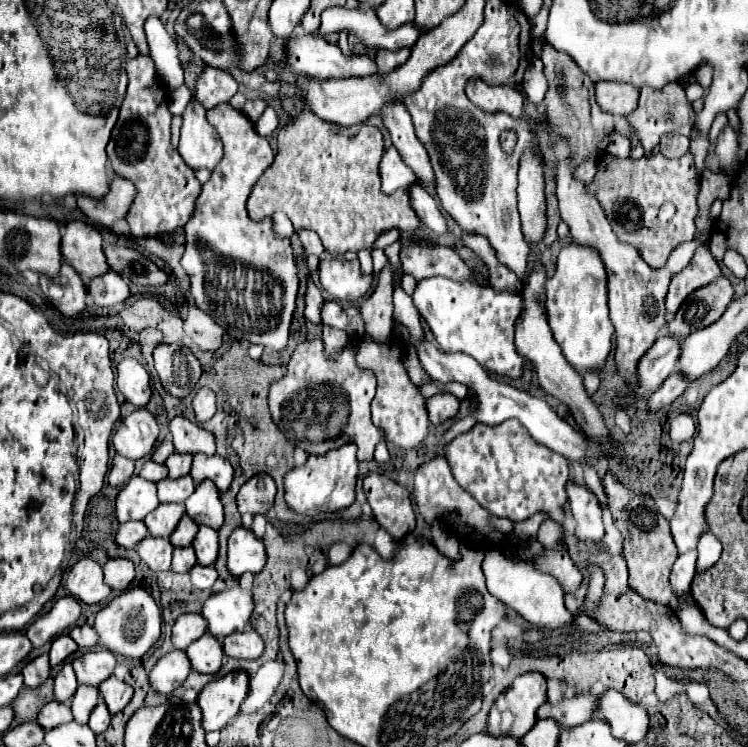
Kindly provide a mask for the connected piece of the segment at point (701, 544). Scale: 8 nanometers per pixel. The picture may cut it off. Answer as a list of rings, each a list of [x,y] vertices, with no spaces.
[[[707,532],[700,537],[697,544],[697,551],[696,570],[705,571],[720,558],[722,545],[711,532]]]

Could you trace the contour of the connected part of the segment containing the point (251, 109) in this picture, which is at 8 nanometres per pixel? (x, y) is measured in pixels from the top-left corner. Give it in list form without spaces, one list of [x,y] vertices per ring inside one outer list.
[[[256,99],[256,101],[246,101],[246,105],[244,105],[244,113],[246,113],[246,117],[250,119],[250,121],[256,121],[260,115],[262,115],[262,111],[266,109],[266,103],[264,101],[260,101],[260,99]]]

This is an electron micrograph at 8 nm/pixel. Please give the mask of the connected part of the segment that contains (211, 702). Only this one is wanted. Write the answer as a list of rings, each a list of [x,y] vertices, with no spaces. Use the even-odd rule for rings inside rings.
[[[232,671],[210,681],[198,695],[202,709],[202,725],[206,731],[222,729],[242,707],[250,691],[250,677],[246,671]]]

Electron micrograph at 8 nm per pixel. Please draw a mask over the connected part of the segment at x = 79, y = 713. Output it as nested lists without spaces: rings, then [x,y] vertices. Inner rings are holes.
[[[80,685],[72,697],[72,713],[74,713],[74,721],[78,723],[88,723],[90,711],[96,707],[100,699],[100,691],[96,687],[90,685]]]

